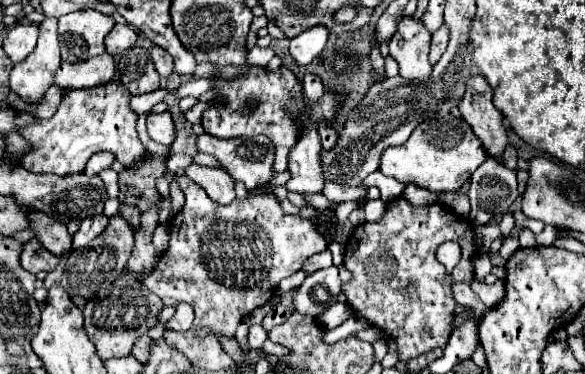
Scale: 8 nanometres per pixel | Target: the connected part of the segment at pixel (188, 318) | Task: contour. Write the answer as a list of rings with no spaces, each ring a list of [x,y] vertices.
[[[178,303],[174,317],[164,323],[164,331],[188,331],[192,329],[192,319],[192,307],[188,307],[188,303]]]

